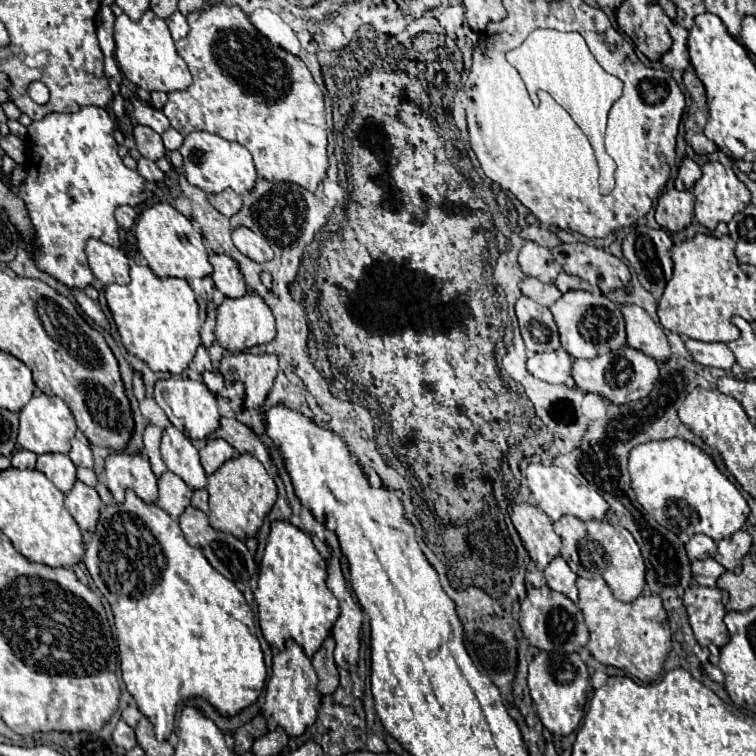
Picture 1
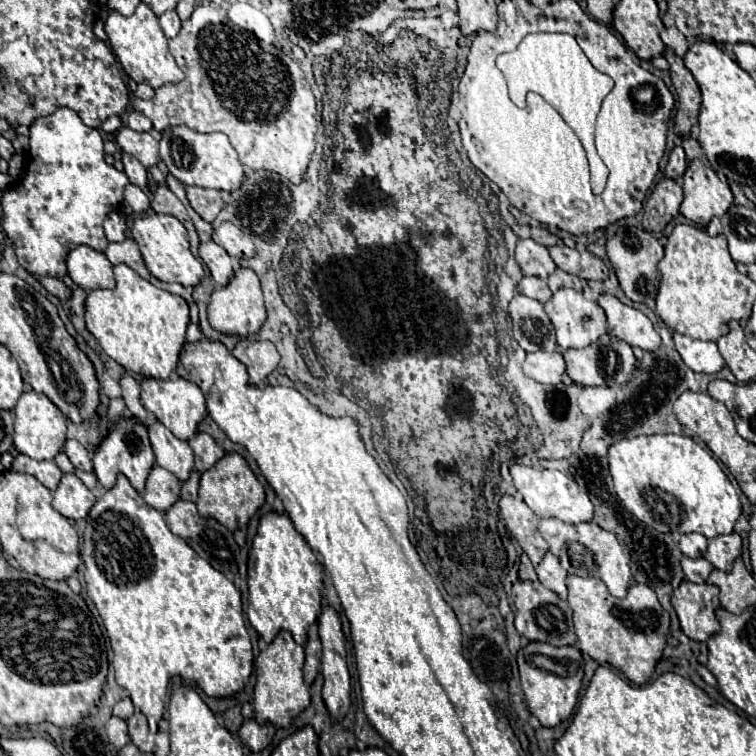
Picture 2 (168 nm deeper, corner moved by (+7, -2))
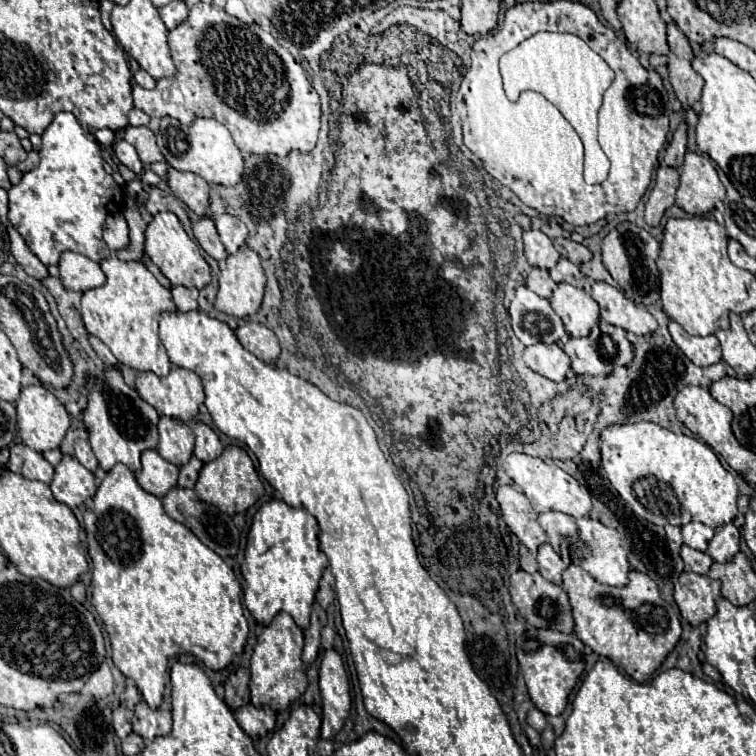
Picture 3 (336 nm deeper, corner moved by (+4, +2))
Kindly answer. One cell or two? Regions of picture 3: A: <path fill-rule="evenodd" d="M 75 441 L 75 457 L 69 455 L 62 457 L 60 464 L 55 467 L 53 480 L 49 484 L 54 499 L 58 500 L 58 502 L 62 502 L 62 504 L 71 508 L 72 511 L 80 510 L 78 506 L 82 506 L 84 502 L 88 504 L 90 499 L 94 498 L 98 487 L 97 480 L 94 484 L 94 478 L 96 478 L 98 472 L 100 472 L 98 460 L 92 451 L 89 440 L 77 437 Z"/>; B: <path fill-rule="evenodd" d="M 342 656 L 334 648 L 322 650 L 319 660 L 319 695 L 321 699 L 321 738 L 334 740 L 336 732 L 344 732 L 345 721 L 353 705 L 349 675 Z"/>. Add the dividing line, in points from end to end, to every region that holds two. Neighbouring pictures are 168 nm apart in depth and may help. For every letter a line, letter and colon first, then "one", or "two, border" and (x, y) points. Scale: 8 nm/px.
A: two, border (74, 457), (85, 466), (96, 474)
B: one

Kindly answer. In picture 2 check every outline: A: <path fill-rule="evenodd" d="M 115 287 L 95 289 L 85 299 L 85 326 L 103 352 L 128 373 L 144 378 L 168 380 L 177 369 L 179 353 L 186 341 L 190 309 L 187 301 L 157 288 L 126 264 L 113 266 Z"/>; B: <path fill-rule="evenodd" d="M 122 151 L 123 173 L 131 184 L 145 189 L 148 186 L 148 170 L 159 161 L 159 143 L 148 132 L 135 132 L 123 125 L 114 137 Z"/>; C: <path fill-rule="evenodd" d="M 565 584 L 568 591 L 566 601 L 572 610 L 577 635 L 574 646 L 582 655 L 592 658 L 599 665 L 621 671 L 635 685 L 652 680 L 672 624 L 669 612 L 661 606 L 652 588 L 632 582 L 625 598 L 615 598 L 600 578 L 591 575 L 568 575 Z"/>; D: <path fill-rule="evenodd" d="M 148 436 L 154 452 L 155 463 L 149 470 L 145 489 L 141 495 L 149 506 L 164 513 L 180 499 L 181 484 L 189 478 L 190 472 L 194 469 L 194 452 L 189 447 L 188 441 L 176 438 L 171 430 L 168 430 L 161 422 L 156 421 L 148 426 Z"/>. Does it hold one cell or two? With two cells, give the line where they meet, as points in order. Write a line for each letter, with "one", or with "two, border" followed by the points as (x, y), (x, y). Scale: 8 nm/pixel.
A: one
B: two, border (123, 153), (126, 152), (132, 155), (146, 169)
C: one
D: two, border (155, 463), (168, 469), (181, 482)

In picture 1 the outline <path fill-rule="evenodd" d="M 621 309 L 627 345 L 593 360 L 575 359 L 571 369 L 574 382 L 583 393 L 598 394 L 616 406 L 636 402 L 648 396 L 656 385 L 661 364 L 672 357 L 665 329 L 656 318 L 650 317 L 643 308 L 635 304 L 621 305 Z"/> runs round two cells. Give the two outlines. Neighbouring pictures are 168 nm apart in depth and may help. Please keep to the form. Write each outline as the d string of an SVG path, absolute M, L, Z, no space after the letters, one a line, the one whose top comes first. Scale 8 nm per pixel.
M635 304L621 305L621 309L626 327L627 346L651 356L659 365L670 360L672 349L665 329L658 320L650 317L643 308Z
M626 345L622 349L604 353L603 356L597 356L593 360L575 359L571 373L576 386L583 393L598 394L610 404L620 406L648 396L656 385L660 368L661 365L657 364L651 356L646 356L640 350L634 350Z

